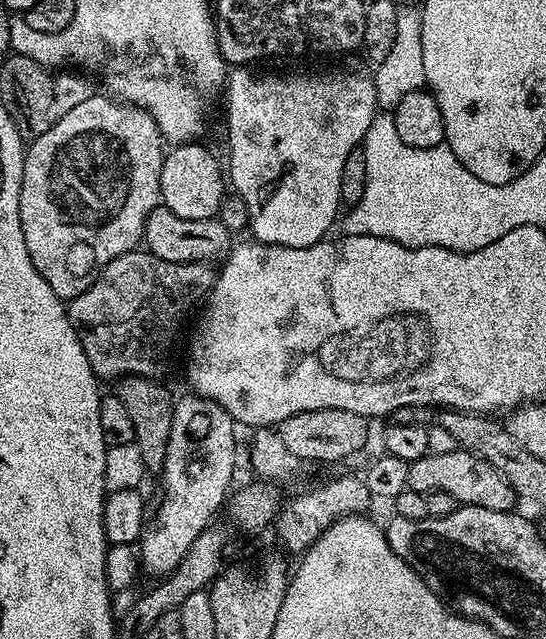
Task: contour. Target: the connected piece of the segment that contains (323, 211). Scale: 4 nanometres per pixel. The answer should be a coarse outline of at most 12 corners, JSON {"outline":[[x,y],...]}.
{"outline":[[229,69],[228,180],[260,244],[327,239],[369,75]]}

